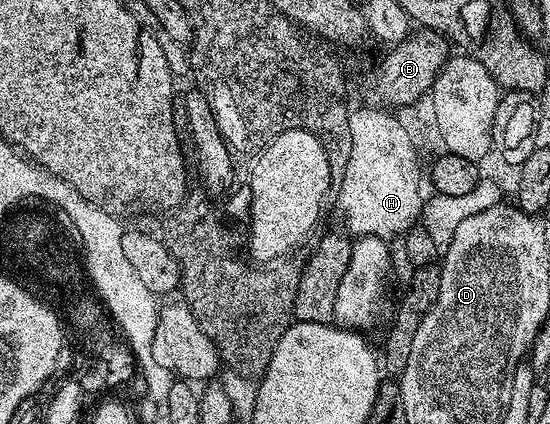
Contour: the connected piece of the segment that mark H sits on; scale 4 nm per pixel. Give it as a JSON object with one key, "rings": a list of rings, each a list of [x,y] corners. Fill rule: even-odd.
{"rings":[[[356,109],[352,116],[353,145],[348,153],[348,163],[340,176],[337,203],[344,217],[349,219],[349,227],[355,235],[374,235],[386,241],[391,237],[404,236],[421,216],[424,198],[421,197],[419,165],[413,139],[408,129],[395,117],[383,109]]]}

